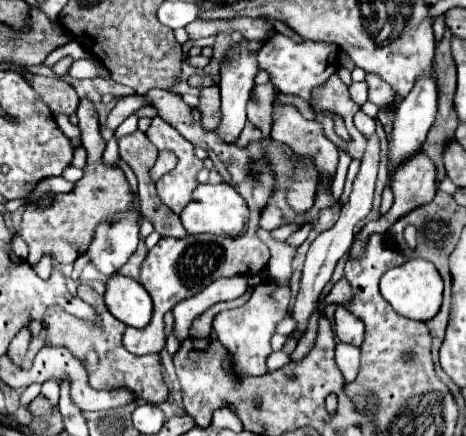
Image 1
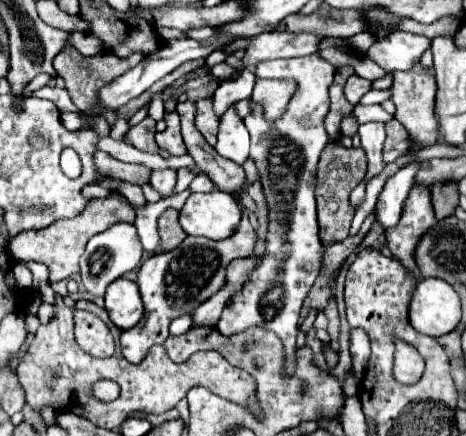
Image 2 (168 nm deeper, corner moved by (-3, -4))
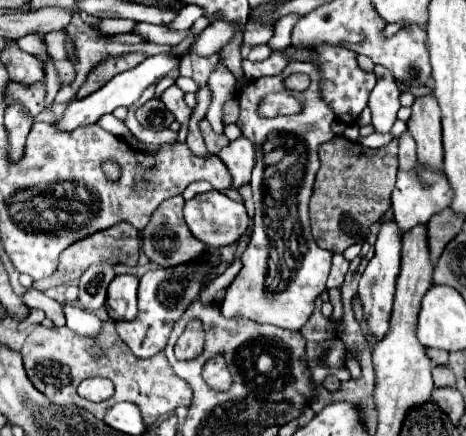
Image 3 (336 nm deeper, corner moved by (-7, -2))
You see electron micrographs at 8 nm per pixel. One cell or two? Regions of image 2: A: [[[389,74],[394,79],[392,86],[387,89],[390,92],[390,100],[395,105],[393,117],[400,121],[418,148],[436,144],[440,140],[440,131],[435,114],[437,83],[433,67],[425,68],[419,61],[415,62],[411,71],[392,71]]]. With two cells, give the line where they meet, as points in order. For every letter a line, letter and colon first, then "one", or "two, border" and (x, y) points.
A: one

